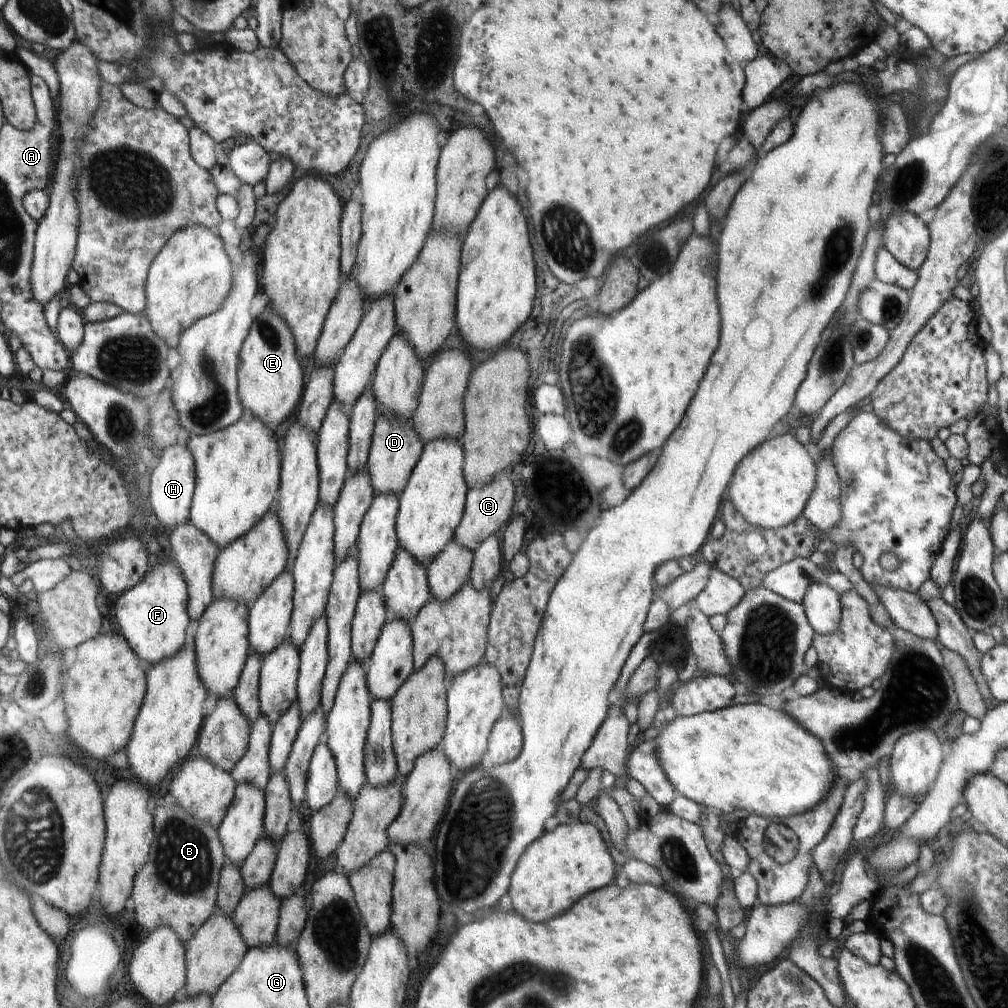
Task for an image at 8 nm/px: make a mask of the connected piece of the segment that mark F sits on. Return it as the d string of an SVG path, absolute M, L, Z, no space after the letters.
M164 556L147 572L136 586L126 590L116 600L116 622L136 656L142 662L156 664L176 656L186 642L186 628L190 624L188 614L188 582L178 566Z

